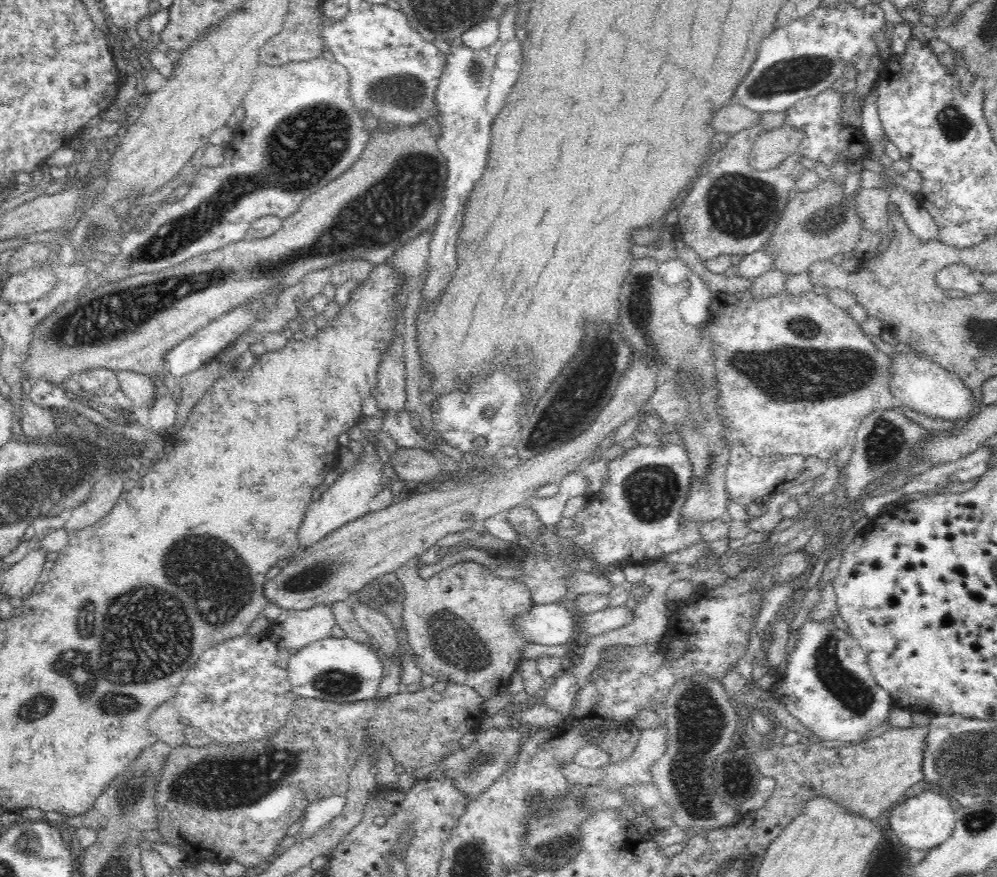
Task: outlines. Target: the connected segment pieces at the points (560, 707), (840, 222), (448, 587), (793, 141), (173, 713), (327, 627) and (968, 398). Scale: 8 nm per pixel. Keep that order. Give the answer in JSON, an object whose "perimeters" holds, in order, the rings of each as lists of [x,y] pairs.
{"perimeters":[[[[570,671],[555,678],[553,685],[546,687],[544,704],[562,714],[570,715],[580,685]]],[[[830,176],[826,181],[820,181],[811,191],[793,192],[771,234],[771,239],[764,246],[765,251],[771,252],[774,257],[773,268],[792,277],[794,274],[807,271],[809,266],[815,262],[831,260],[836,254],[843,254],[856,248],[861,232],[864,230],[861,218],[855,211],[855,192],[857,190],[846,198],[843,194],[844,185],[845,183],[840,184]]],[[[418,558],[395,571],[405,590],[403,624],[410,645],[411,660],[423,674],[447,680],[448,683],[465,684],[486,700],[500,694],[519,668],[520,652],[530,643],[517,633],[513,622],[518,615],[530,614],[536,606],[530,588],[515,578],[498,578],[486,566],[475,561],[456,563],[429,579],[422,579],[418,575],[418,570],[425,565],[417,564]]],[[[789,125],[761,134],[750,148],[749,165],[756,170],[778,168],[782,160],[797,152],[803,136],[802,131]]],[[[171,700],[160,704],[147,720],[152,737],[169,744],[172,748],[186,744],[184,738],[186,726],[180,719],[181,716]]],[[[318,604],[307,609],[282,610],[282,614],[265,629],[268,640],[279,648],[299,651],[301,648],[332,637],[336,618],[330,604]]],[[[891,354],[892,372],[889,384],[892,395],[903,406],[930,418],[941,418],[962,423],[980,408],[964,381],[940,364],[915,354]]]]}

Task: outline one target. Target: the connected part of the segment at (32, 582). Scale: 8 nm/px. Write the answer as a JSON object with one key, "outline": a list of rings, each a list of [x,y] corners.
{"outline":[[[31,545],[22,560],[16,562],[3,574],[1,591],[6,598],[26,597],[38,584],[40,573],[44,570],[47,550]]]}

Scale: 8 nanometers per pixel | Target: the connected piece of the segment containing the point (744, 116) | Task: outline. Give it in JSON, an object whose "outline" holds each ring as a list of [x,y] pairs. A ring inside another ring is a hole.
{"outline":[[[732,100],[724,107],[720,107],[718,112],[712,114],[712,126],[716,133],[726,133],[727,135],[741,132],[764,123],[765,115],[754,112],[744,105]]]}

